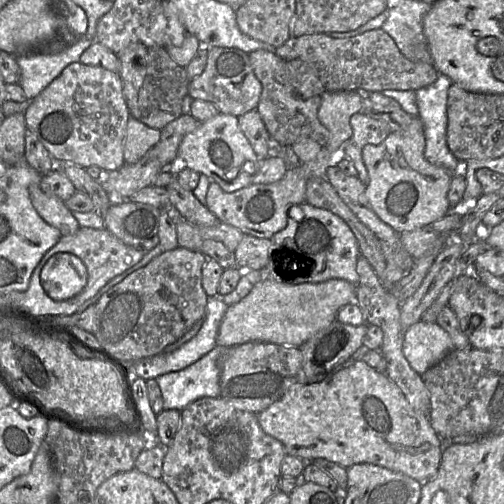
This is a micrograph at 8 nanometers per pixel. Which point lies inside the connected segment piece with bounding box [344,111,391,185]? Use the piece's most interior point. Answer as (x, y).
(366, 130)

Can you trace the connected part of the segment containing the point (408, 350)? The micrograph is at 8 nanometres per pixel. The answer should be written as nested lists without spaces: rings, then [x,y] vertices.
[[[420,320],[403,333],[403,355],[410,367],[419,375],[425,373],[454,349],[452,339],[436,322]]]

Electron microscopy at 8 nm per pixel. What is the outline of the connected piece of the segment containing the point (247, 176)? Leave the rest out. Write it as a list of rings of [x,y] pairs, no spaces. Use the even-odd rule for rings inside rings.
[[[223,113],[202,122],[197,129],[183,138],[178,148],[178,162],[181,166],[208,176],[227,193],[249,186],[261,164],[239,128],[238,117]]]

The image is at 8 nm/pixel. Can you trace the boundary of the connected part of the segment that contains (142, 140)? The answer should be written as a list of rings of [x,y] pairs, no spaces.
[[[130,116],[123,145],[124,162],[134,164],[144,157],[160,140],[161,131]]]

